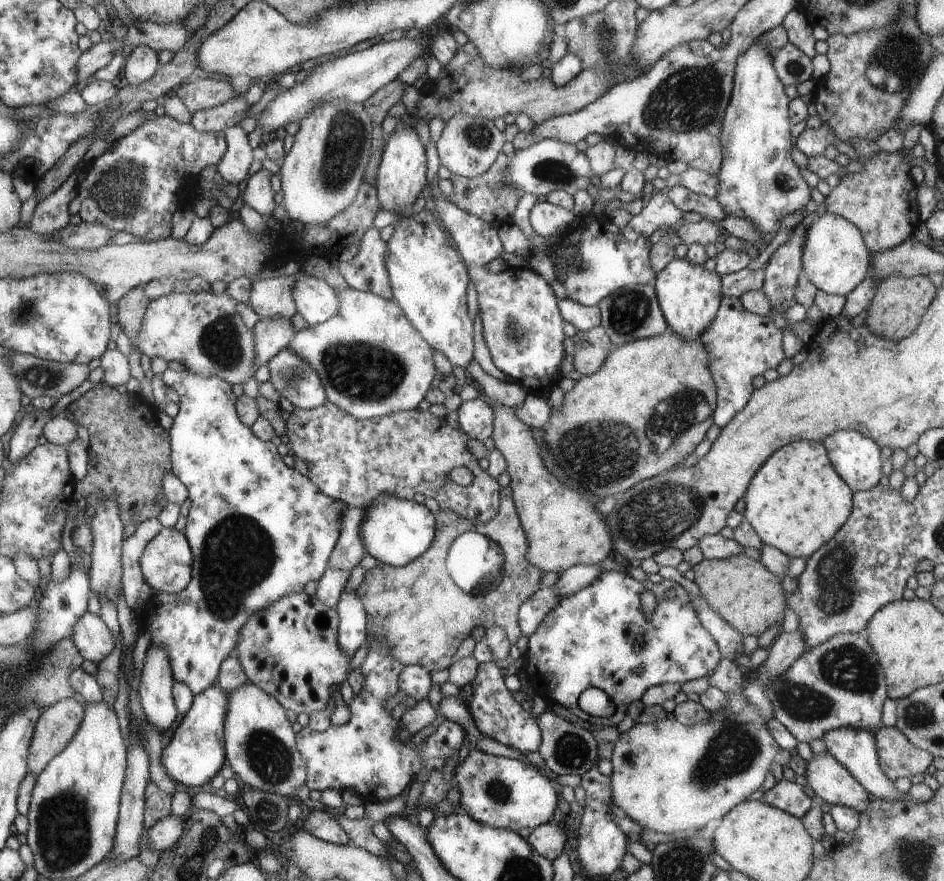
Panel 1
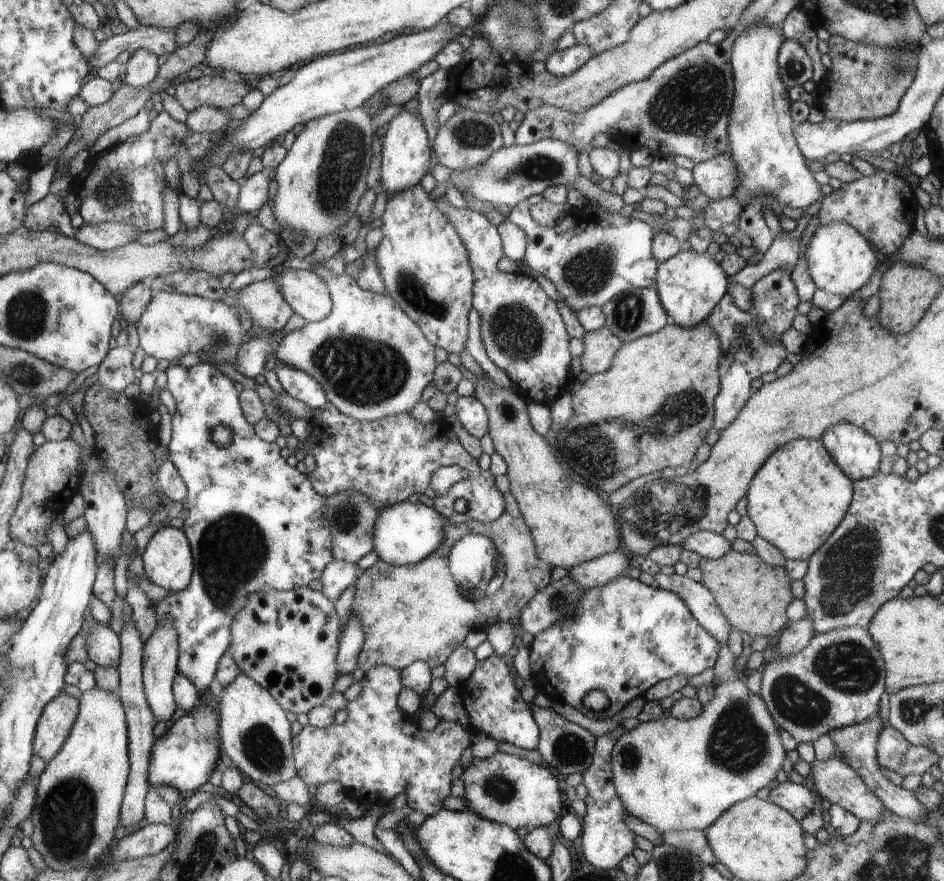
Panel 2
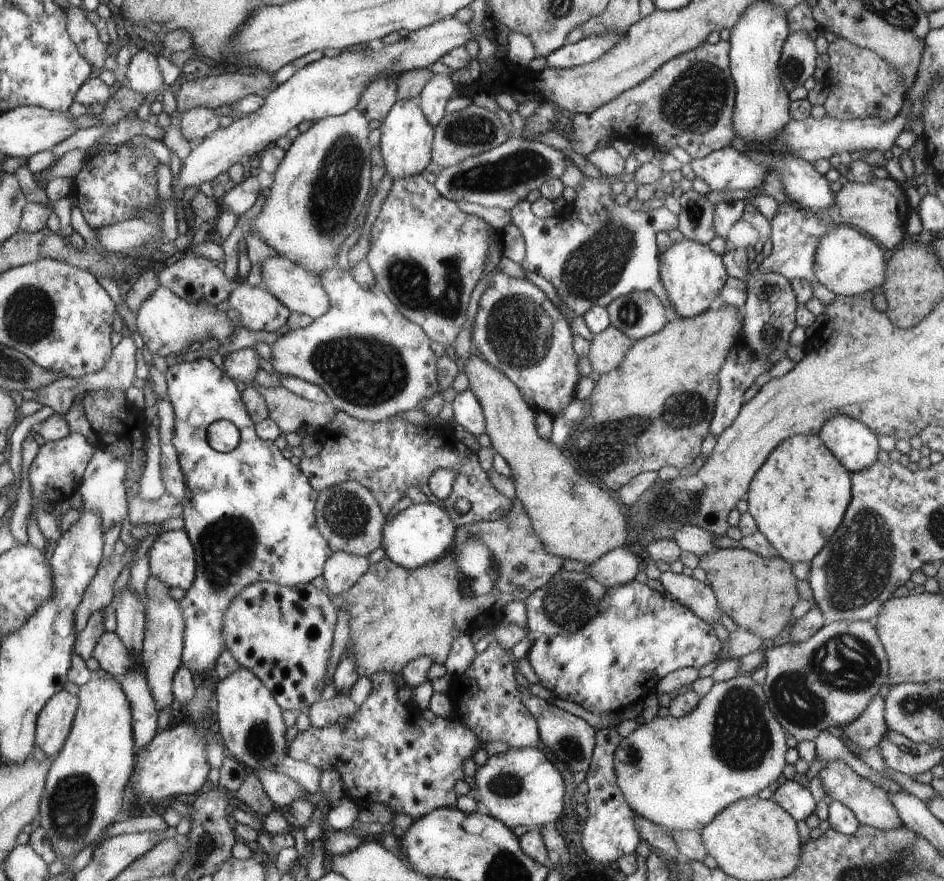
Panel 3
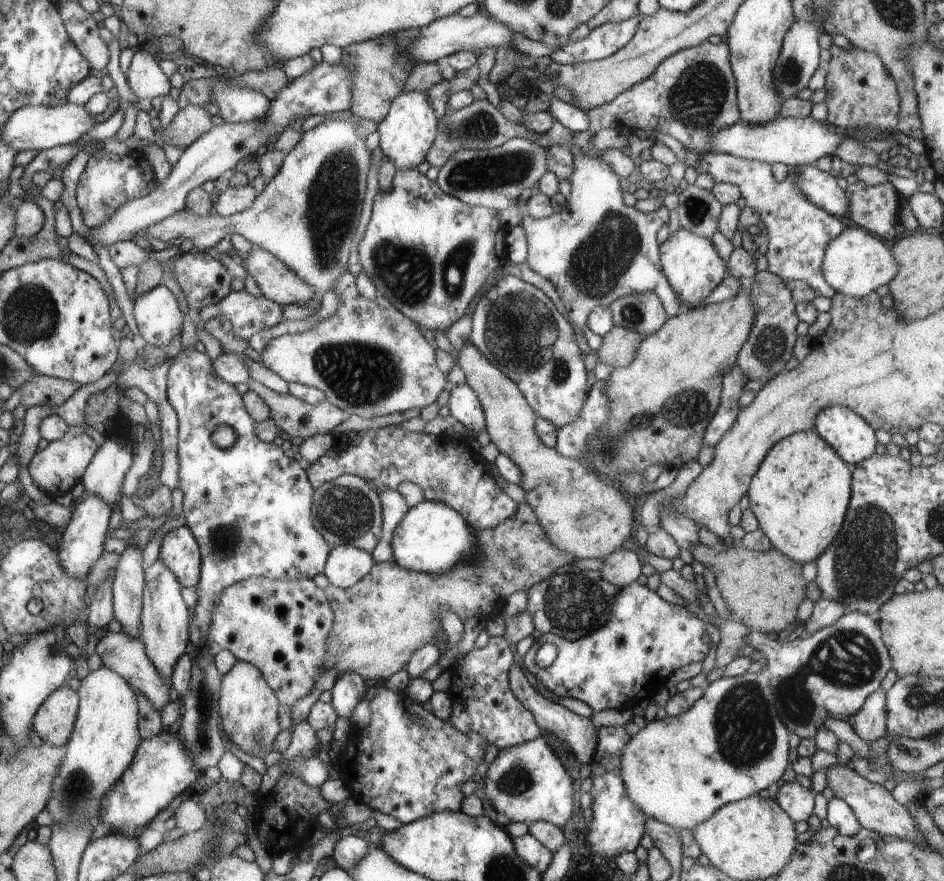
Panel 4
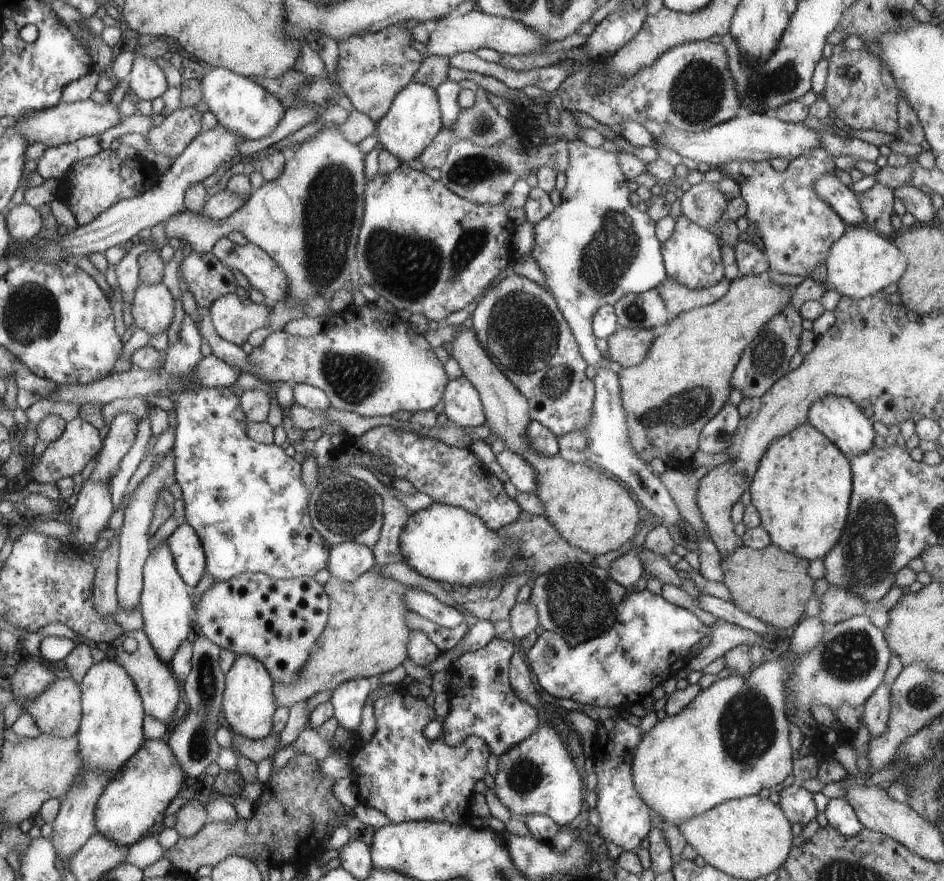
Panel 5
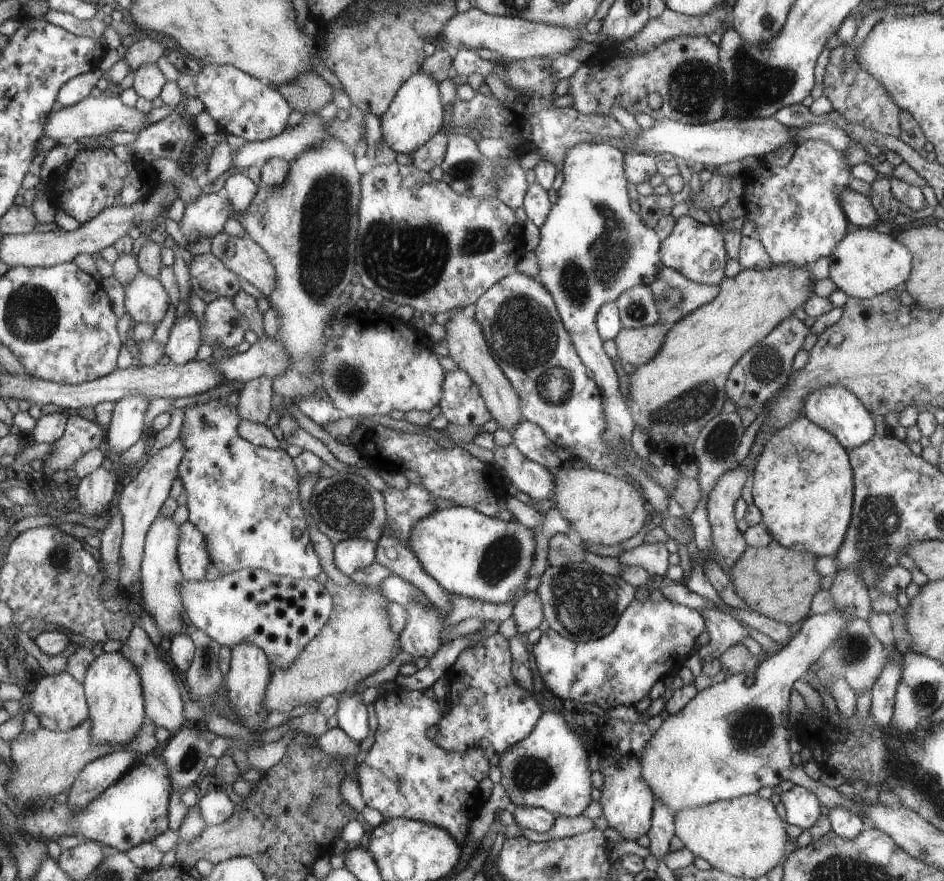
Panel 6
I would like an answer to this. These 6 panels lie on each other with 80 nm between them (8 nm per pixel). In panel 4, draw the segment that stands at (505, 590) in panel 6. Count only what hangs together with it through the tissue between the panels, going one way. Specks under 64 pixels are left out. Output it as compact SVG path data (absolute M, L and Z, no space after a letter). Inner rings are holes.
M425 500L410 507L394 531L390 552L398 566L432 574L444 574L456 568L469 569L468 564L486 559L472 525L458 511L440 501Z

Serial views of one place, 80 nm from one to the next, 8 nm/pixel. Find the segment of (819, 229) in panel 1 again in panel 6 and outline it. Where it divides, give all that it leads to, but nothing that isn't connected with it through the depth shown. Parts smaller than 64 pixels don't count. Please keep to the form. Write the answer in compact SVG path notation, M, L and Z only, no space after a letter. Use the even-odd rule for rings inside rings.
M875 227L851 228L828 260L829 278L836 284L836 289L859 300L868 300L894 290L910 278L914 264L910 250L902 242L888 234L880 234Z

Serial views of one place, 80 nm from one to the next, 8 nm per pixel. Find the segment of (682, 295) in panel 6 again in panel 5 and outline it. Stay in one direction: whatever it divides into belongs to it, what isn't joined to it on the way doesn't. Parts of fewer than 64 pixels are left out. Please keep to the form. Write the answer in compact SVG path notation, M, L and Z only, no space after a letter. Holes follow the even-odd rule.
M669 278L658 286L666 308L671 312L672 317L684 311L696 307L703 307L720 300L729 292L731 281L720 280L718 284L707 289L689 289L686 285L680 284L677 279Z

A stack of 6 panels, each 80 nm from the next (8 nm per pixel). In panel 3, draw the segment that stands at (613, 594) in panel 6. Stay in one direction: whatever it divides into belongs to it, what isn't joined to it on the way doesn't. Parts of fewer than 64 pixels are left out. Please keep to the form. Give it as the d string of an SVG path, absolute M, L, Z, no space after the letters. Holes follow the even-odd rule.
M558 571L550 583L545 584L538 591L534 591L526 600L528 631L556 636L581 629L599 613L598 601L606 589L604 585L598 584L585 572Z

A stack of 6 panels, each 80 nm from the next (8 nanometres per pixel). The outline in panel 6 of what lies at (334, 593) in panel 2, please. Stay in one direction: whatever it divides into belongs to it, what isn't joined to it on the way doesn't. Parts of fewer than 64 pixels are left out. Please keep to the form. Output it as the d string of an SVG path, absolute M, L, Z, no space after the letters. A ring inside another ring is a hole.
M348 538L332 548L334 565L345 576L372 566L375 556L376 544L362 538Z

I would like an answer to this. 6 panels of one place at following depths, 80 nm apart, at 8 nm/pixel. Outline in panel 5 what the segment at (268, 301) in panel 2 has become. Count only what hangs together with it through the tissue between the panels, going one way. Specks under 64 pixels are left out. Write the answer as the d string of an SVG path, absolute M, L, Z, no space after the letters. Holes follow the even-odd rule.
M234 293L214 300L209 312L216 334L242 347L254 330L266 327L272 308L267 301L256 304Z

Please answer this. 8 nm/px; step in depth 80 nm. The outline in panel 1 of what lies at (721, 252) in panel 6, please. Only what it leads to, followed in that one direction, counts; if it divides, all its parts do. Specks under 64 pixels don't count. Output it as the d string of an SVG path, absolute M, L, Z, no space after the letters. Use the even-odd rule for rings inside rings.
M675 258L653 280L659 307L667 325L685 341L695 341L717 318L721 306L721 277L718 273L693 265L685 258Z

